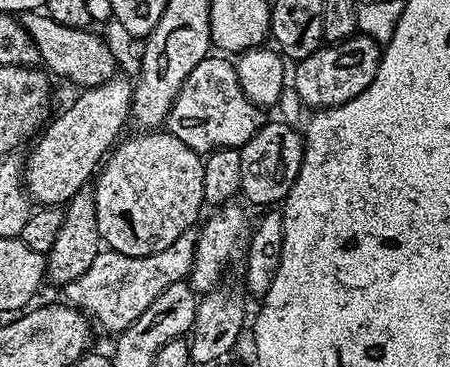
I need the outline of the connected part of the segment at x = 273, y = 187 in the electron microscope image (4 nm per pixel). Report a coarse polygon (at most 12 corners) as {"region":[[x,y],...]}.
{"region":[[269,120],[239,148],[249,206],[290,195],[304,158],[301,130]]}

